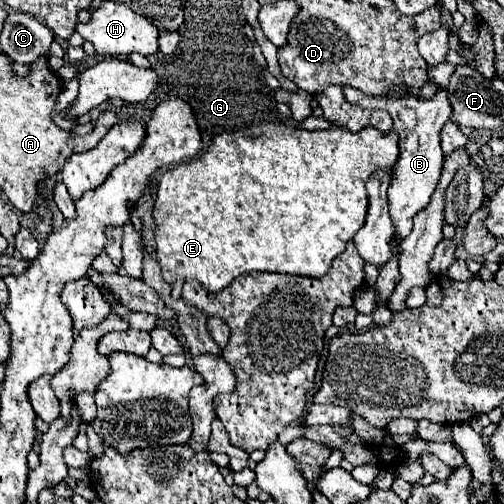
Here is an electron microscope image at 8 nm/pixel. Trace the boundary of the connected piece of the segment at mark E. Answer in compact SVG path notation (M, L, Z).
M259 125L259 127L247 127L247 129L238 129L233 133L223 133L213 139L213 145L193 163L183 163L171 171L167 171L159 185L157 185L157 199L155 199L155 209L153 217L157 223L155 229L155 247L157 247L157 261L163 269L163 279L167 283L175 283L177 277L183 279L195 279L201 283L203 289L215 293L225 289L233 279L239 275L247 275L253 271L267 271L267 273L289 273L289 275L303 275L303 277L323 277L331 261L345 251L347 243L355 237L355 233L363 227L365 217L367 217L367 207L369 207L369 195L365 189L367 179L377 171L387 171L395 165L395 159L399 159L399 135L395 131L379 131L375 127L365 127L359 133L351 133L345 129L325 129L325 131L307 131L291 125Z

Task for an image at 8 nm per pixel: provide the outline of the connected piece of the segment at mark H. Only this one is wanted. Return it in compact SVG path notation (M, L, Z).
M103 1L101 7L97 7L91 15L91 21L87 23L77 23L77 31L85 41L91 41L95 45L95 51L103 57L119 57L119 55L129 55L129 53L139 53L139 55L153 55L159 47L159 29L149 23L143 15L131 11L125 5Z

